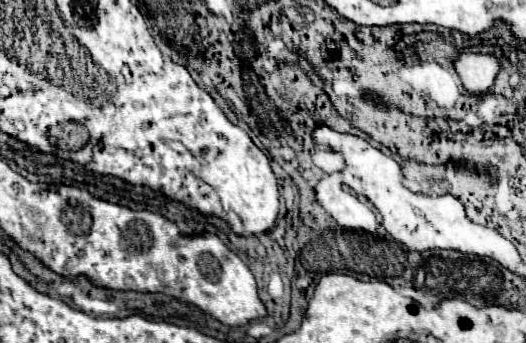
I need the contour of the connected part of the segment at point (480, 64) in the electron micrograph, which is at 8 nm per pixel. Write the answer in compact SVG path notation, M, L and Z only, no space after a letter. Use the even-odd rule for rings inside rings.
M460 54L454 66L464 82L464 88L470 94L488 92L488 88L494 82L494 76L500 70L500 62L494 56L482 56L482 54Z

